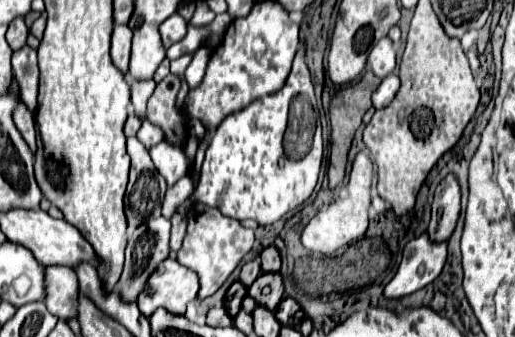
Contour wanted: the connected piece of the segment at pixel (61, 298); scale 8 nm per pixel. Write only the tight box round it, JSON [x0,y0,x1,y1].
[45,267,79,321]

